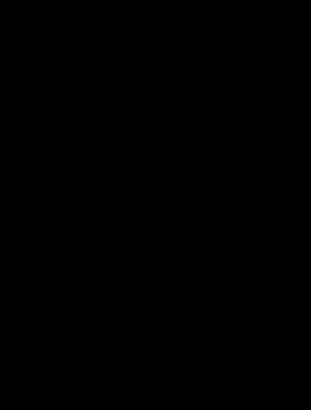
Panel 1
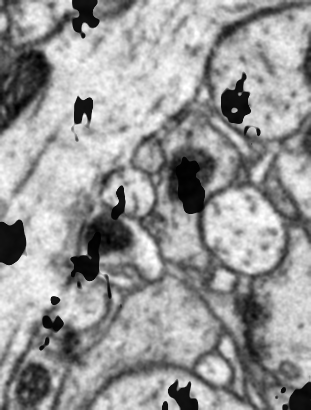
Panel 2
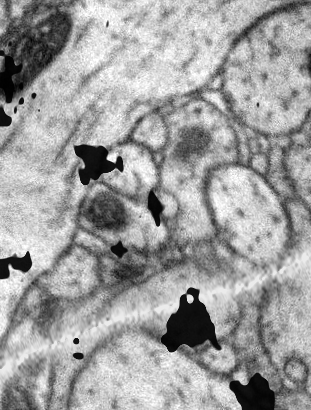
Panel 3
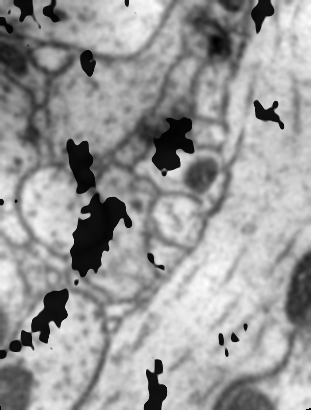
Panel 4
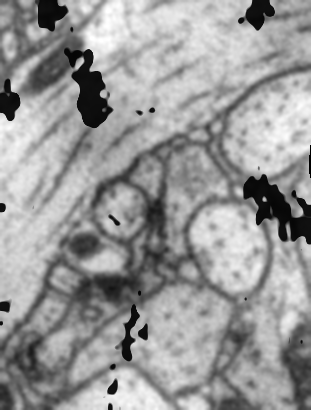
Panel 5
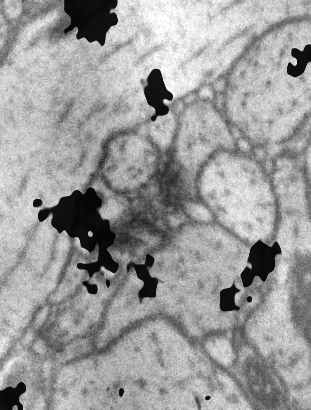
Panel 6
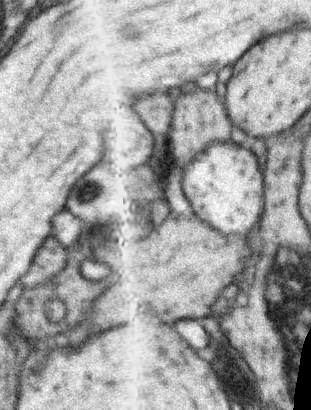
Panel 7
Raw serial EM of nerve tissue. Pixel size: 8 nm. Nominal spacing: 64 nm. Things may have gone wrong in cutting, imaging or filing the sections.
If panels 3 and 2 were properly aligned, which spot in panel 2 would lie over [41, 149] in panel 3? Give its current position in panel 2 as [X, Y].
[37, 165]

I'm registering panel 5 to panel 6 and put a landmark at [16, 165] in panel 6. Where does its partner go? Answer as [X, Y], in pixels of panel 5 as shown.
[3, 196]

